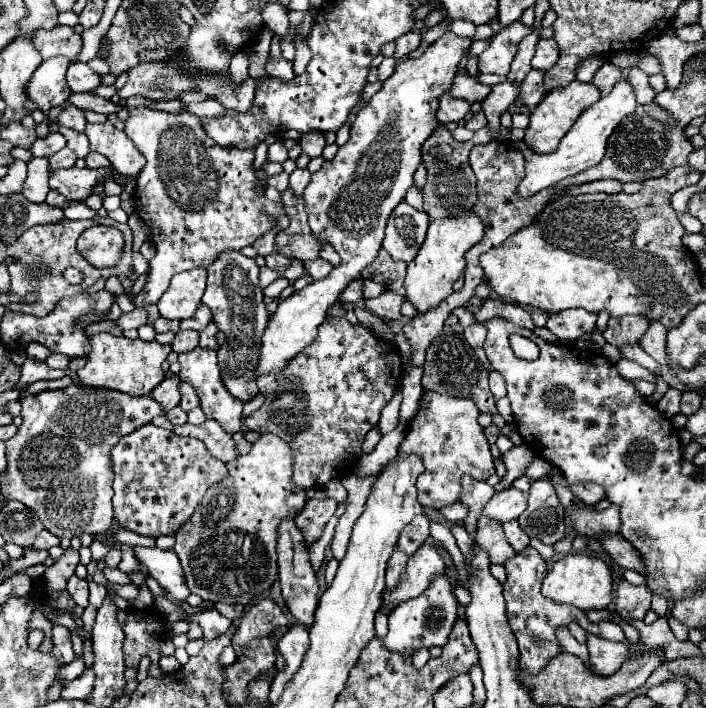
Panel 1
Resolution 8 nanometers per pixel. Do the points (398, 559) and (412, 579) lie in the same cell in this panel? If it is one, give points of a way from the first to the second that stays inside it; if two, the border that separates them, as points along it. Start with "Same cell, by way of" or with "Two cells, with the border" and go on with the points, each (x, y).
Two cells, with the border (386, 589), (396, 588), (400, 584), (402, 575), (405, 571), (405, 566), (408, 562), (408, 557)

